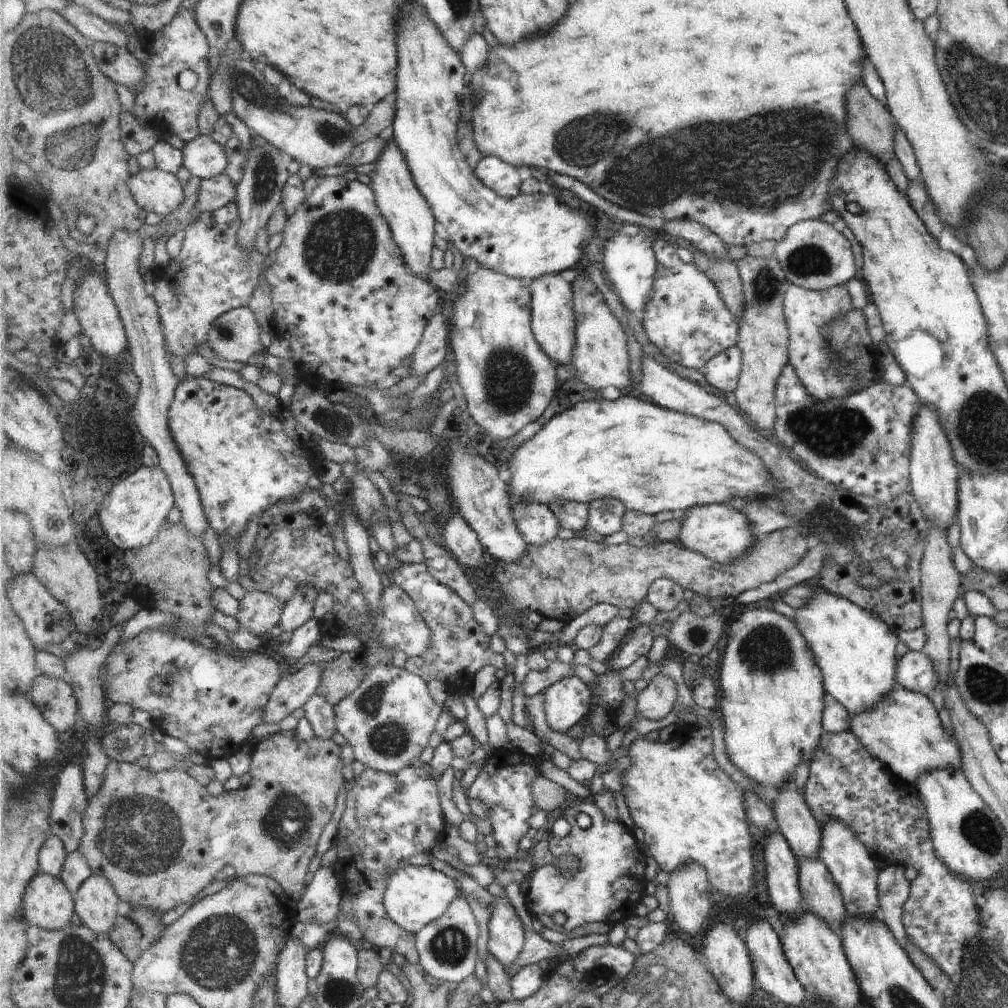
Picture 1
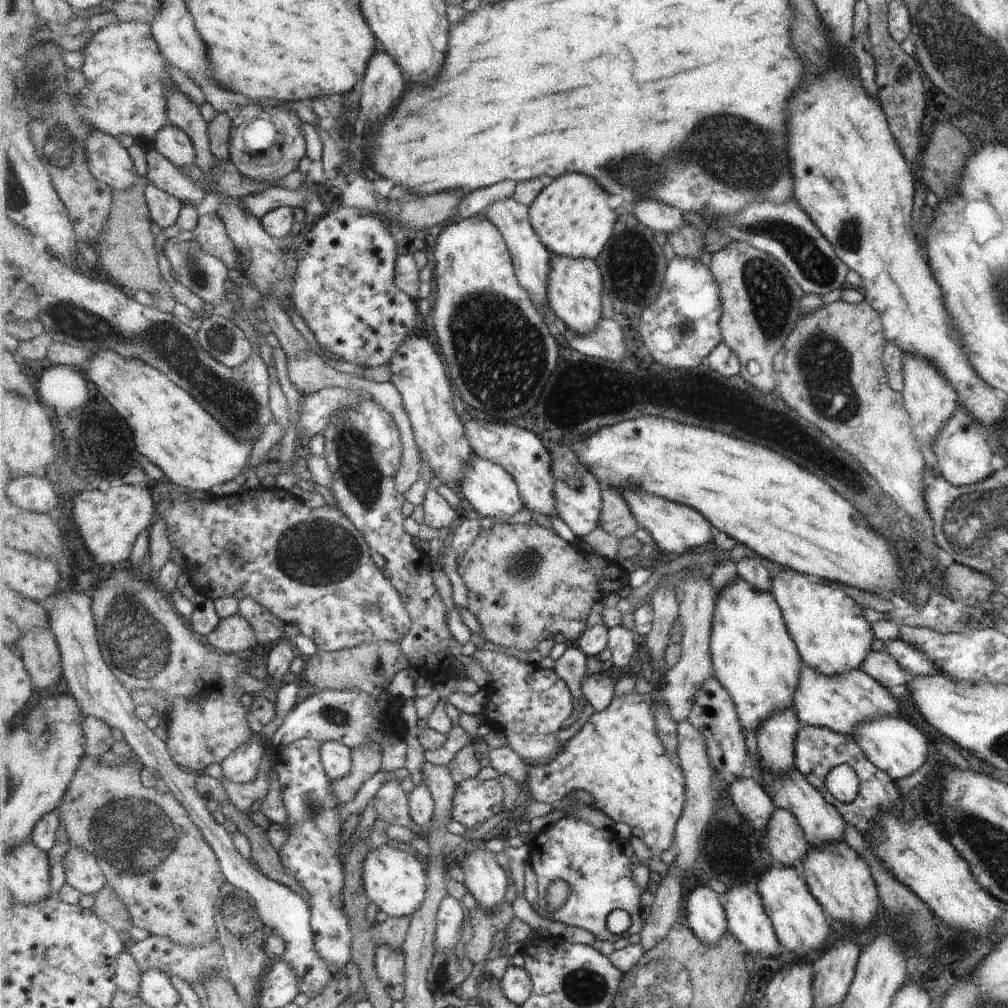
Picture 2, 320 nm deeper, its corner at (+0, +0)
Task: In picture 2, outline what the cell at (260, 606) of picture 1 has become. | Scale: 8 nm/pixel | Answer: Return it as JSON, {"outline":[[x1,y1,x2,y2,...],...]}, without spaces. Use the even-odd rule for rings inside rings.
{"outline":[[239,613,221,620,203,640,221,653,238,656,255,651,257,644,253,627]]}

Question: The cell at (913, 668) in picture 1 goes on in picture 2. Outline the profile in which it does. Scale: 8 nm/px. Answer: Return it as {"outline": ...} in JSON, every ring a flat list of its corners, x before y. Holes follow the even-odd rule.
{"outline":[[869,651,858,669,887,690,891,686,905,685,906,681,909,680,909,675,901,670,890,656,881,651]]}

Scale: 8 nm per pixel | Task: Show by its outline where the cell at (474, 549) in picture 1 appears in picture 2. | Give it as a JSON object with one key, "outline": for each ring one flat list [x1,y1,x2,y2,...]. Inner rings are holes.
{"outline":[[429,489,422,506,426,514,424,524,429,528,454,528,460,521,460,511,453,510,451,504,437,492,437,489]]}

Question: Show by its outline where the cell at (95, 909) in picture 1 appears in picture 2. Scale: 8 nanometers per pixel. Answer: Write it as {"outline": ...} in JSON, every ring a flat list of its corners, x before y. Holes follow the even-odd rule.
{"outline":[[77,845,68,848,64,867,67,882,82,894,97,896,109,880,94,855]]}

